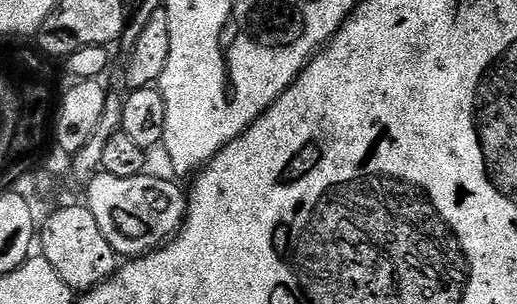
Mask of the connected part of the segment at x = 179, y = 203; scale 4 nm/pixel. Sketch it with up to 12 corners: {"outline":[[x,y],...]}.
{"outline":[[144,172],[88,181],[85,204],[120,257],[178,233],[186,193]]}

